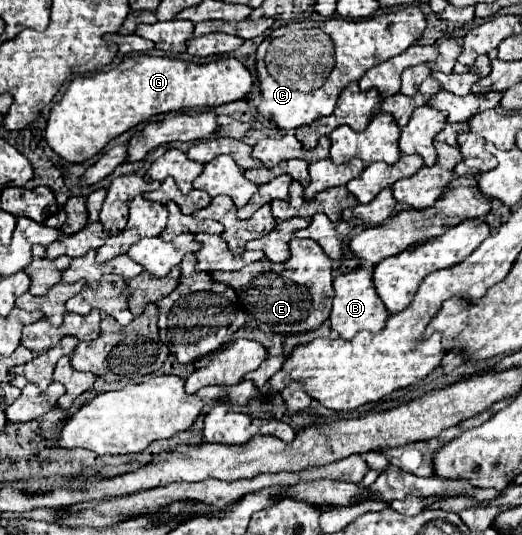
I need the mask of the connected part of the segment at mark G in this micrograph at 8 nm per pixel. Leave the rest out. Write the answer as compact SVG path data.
M130 56L108 72L78 76L64 98L52 108L46 142L66 162L84 162L96 156L112 138L146 122L150 116L184 108L222 106L242 100L252 90L252 76L236 58L192 64L176 58Z

